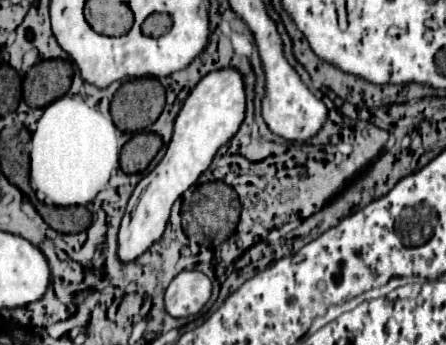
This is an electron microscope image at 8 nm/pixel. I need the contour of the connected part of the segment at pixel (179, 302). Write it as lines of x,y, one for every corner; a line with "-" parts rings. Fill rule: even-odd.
202,271
178,273
166,289
166,311
172,317
196,315
212,295
212,281

